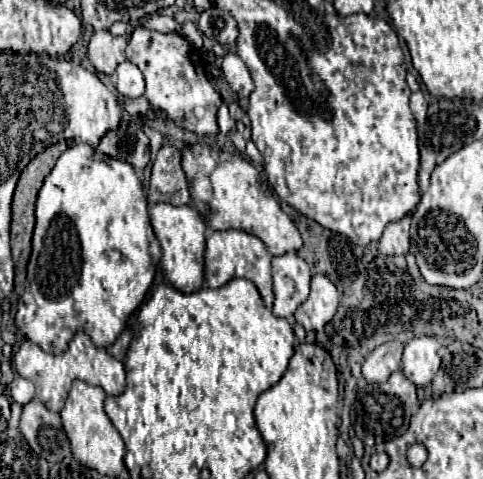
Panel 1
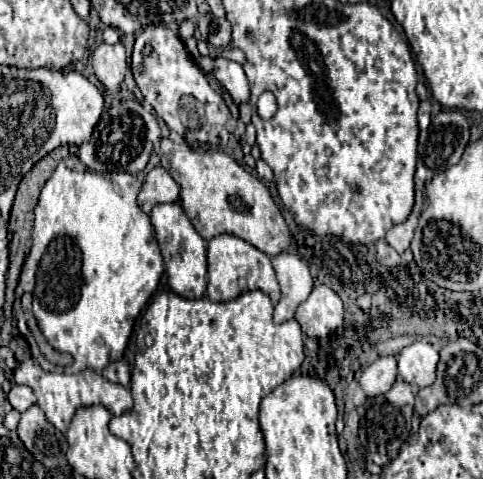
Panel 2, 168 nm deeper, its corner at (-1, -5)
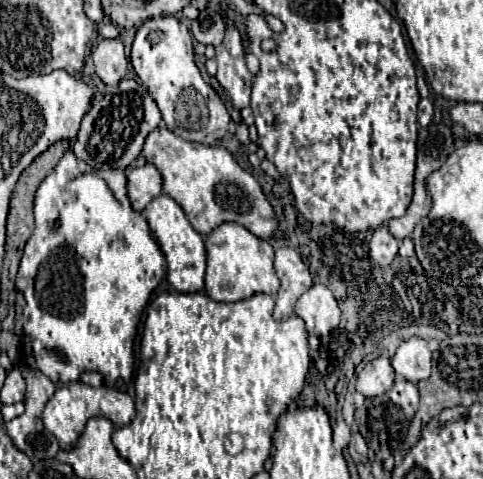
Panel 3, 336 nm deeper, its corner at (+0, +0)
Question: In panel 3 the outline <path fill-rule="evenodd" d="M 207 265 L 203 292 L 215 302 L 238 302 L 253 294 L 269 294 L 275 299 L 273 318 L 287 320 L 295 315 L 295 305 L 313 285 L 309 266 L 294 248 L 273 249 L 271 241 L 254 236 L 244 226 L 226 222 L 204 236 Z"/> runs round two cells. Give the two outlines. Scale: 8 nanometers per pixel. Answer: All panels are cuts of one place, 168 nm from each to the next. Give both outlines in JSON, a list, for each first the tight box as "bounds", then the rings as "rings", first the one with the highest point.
[{"bounds":[203,222,280,303],"rings":[[[226,222],[218,226],[210,234],[205,235],[204,240],[207,265],[203,292],[207,296],[215,302],[225,303],[238,302],[238,300],[249,298],[249,296],[258,293],[269,294],[273,298],[275,297],[280,286],[280,279],[278,279],[274,268],[275,249],[273,249],[271,241],[262,240],[258,236],[254,236],[244,226],[234,222]]]},{"bounds":[273,246,313,321],"rings":[[[284,246],[275,249],[274,268],[280,279],[278,293],[274,297],[273,318],[276,321],[295,315],[298,298],[313,285],[308,267],[294,248]]]}]

